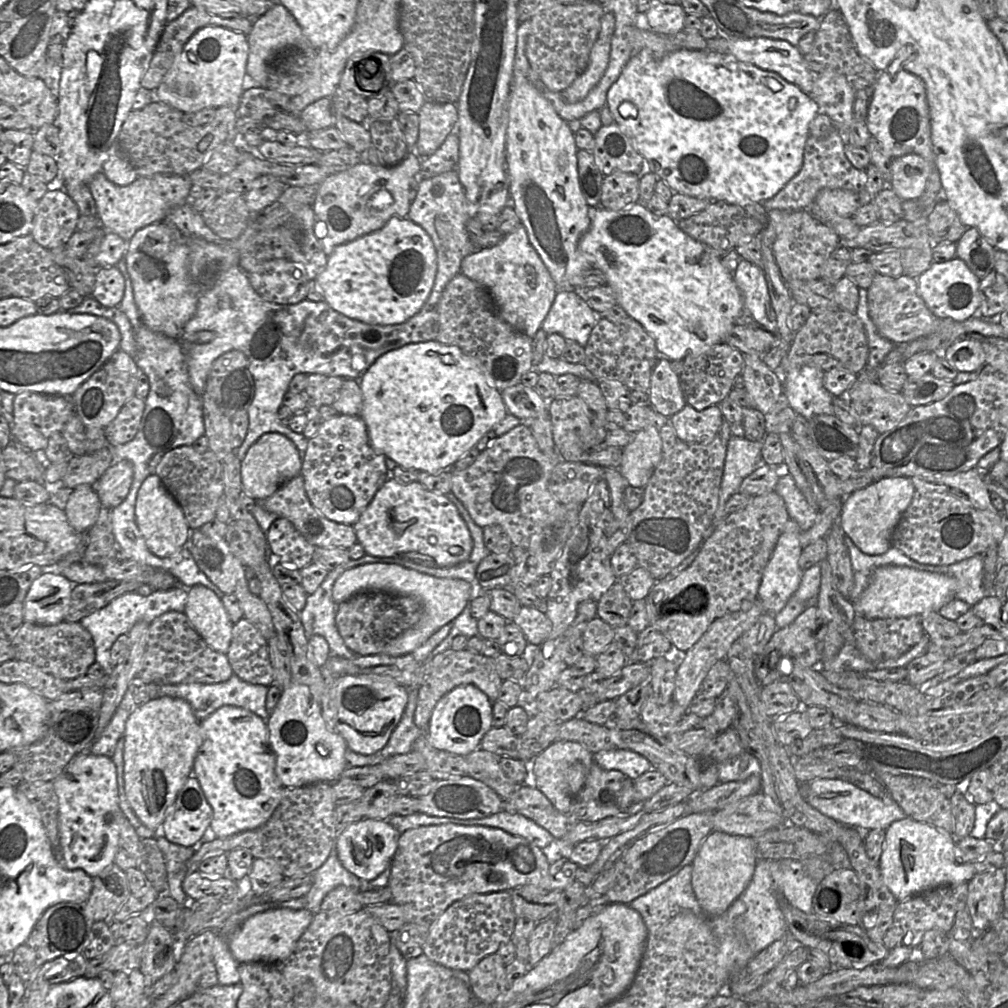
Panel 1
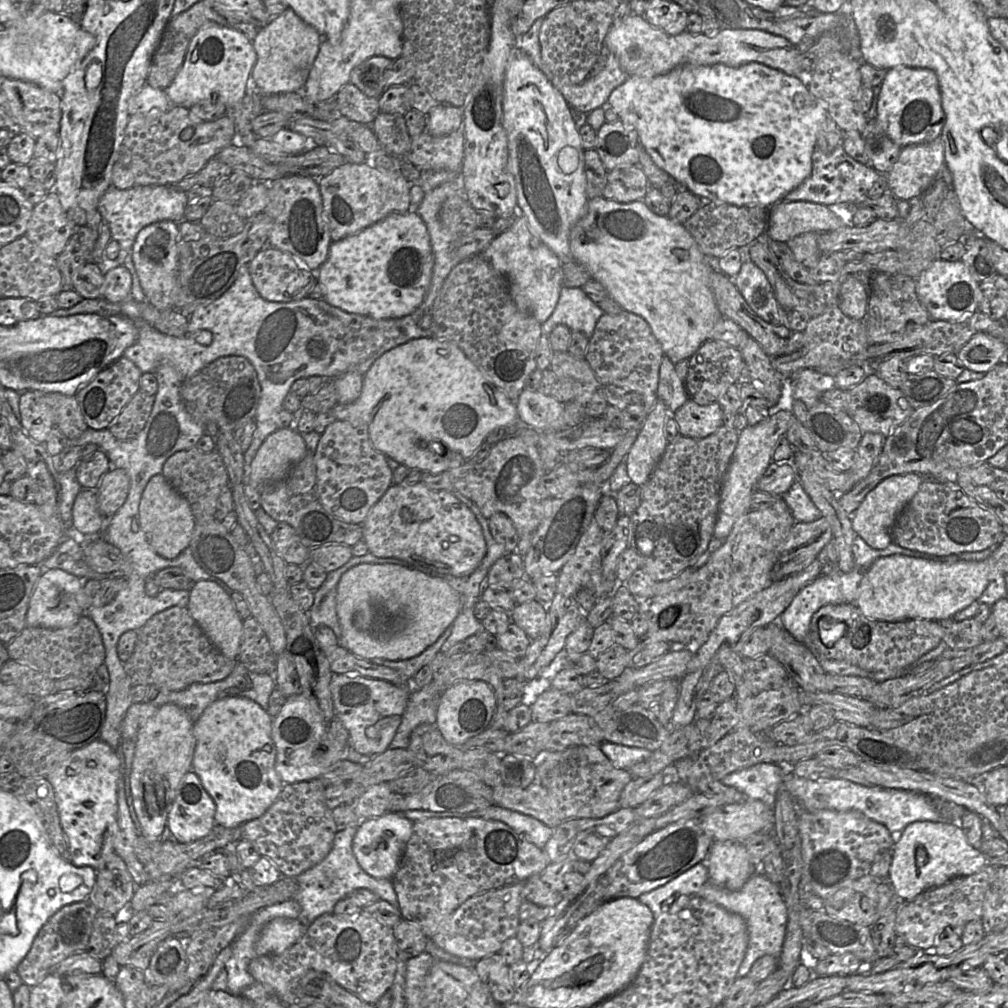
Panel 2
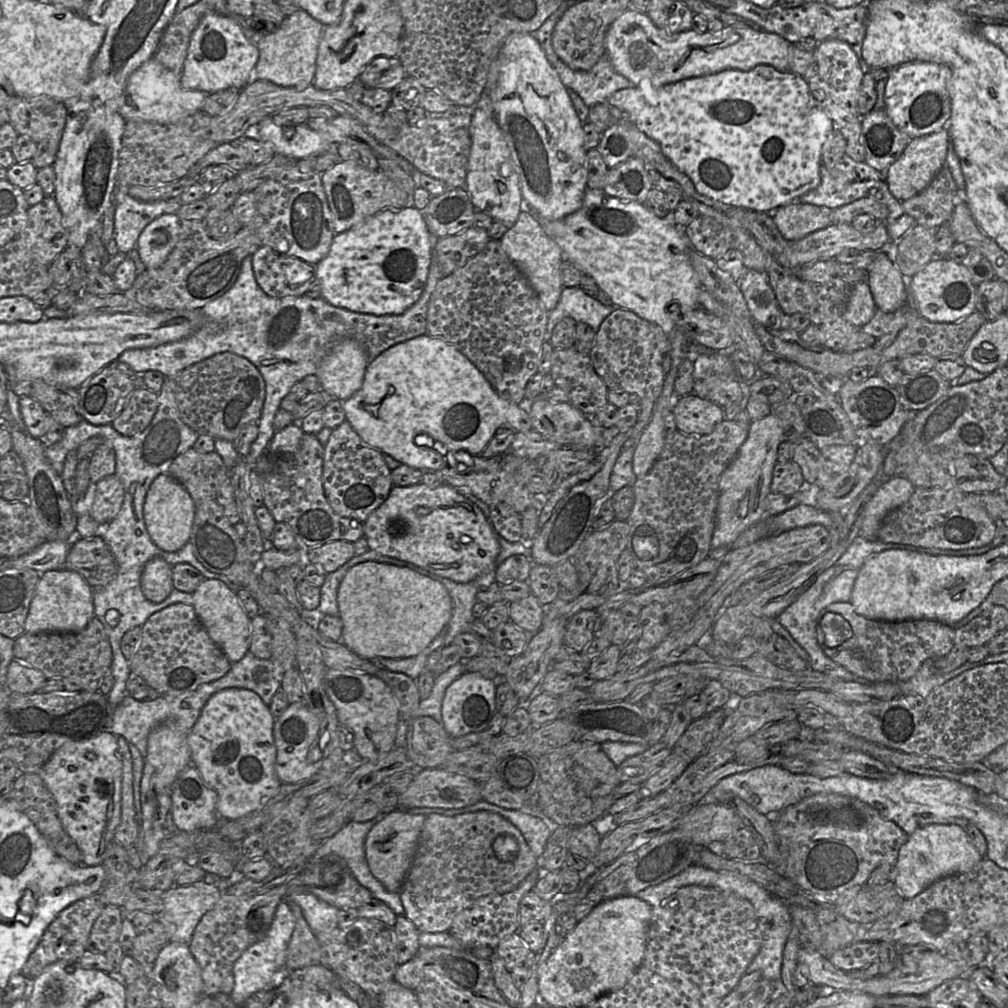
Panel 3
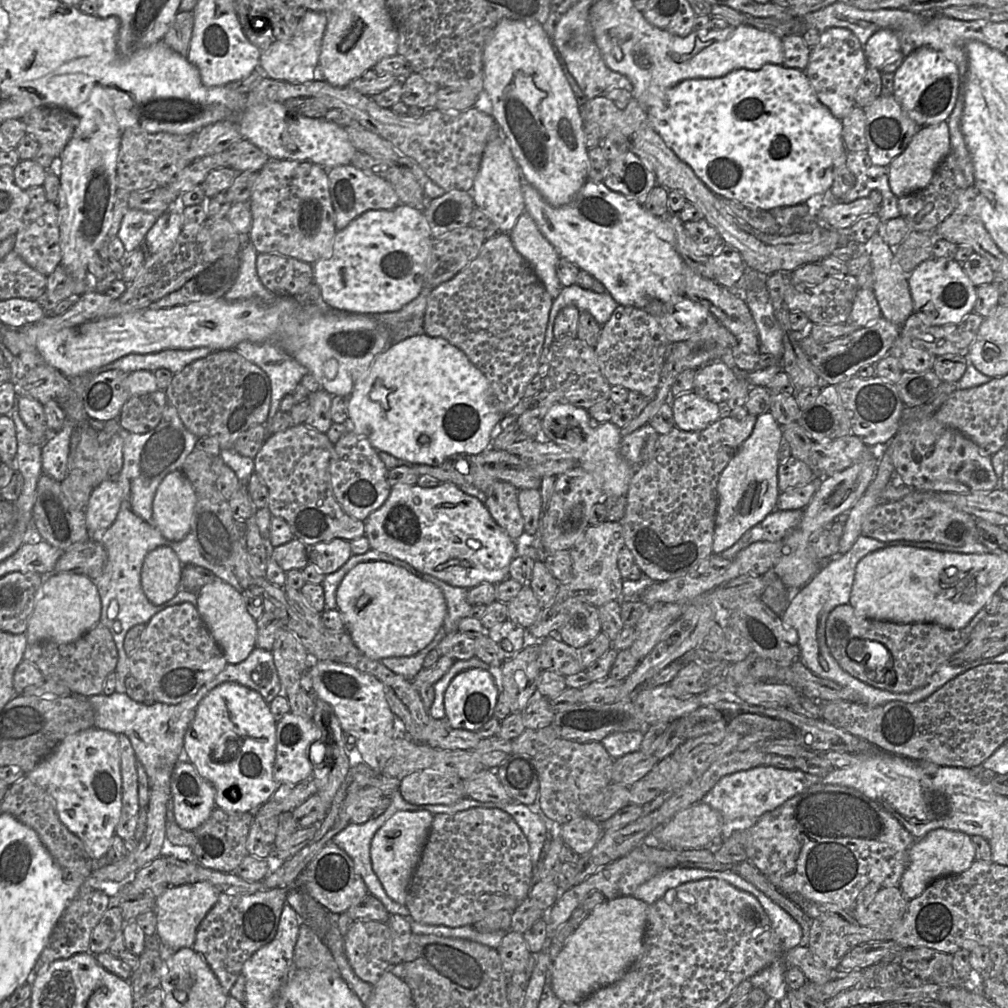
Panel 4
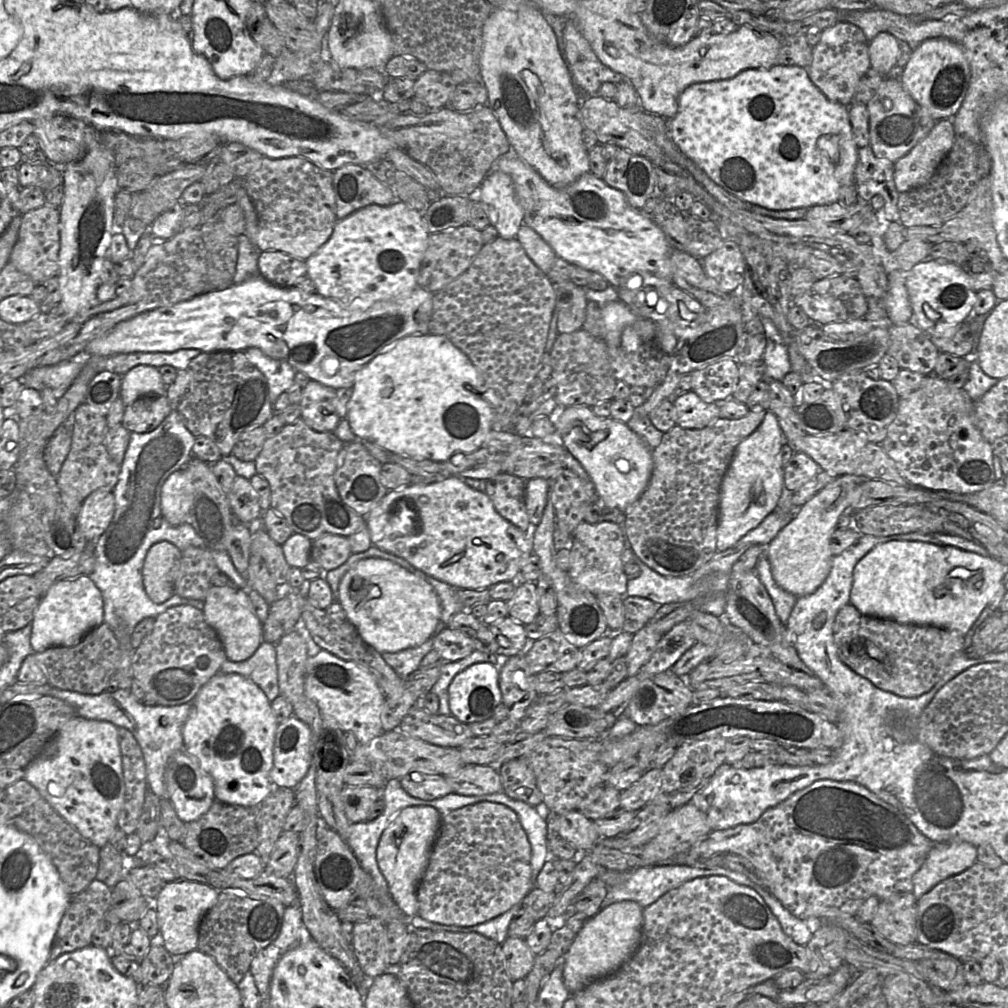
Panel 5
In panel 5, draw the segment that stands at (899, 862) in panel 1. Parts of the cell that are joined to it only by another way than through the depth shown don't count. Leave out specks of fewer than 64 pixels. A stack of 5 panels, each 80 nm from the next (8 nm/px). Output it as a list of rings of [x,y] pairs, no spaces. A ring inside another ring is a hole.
[[[959,841],[935,843],[928,852],[927,857],[920,869],[913,875],[912,894],[917,900],[920,899],[939,882],[965,871],[976,861],[977,847],[973,844]]]

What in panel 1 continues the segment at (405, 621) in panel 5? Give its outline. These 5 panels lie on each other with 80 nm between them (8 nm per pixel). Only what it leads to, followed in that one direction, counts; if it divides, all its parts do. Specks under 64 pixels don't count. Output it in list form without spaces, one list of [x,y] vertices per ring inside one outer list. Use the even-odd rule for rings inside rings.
[[[368,563],[346,570],[335,581],[332,589],[336,605],[353,595],[374,591],[416,599],[421,606],[419,620],[408,630],[390,640],[379,654],[403,656],[425,643],[436,631],[452,622],[475,597],[475,589],[462,579],[437,578],[396,564]]]

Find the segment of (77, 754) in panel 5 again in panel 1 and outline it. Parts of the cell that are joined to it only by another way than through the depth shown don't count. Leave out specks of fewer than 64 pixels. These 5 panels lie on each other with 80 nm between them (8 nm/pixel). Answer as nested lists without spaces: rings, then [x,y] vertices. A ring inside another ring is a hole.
[[[89,749],[75,756],[52,783],[58,797],[62,864],[68,870],[82,869],[94,878],[115,863],[122,819],[125,817],[119,806],[116,766],[111,758],[93,755]]]

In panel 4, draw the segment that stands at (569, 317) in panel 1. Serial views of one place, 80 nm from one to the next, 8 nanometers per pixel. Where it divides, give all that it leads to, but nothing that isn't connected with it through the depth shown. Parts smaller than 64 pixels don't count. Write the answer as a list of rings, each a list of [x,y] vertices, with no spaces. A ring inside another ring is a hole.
[[[573,284],[562,287],[558,297],[553,301],[549,313],[549,320],[545,334],[543,347],[549,348],[554,342],[554,323],[558,313],[566,306],[573,305],[577,309],[589,312],[603,326],[612,316],[619,304],[609,292],[596,293]]]

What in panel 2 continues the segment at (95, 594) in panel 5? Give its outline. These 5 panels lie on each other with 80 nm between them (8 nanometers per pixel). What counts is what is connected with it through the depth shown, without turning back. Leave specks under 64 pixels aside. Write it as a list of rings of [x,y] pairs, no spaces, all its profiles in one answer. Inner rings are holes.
[[[44,569],[30,597],[26,615],[27,627],[67,628],[78,622],[84,613],[84,581],[60,569]]]

